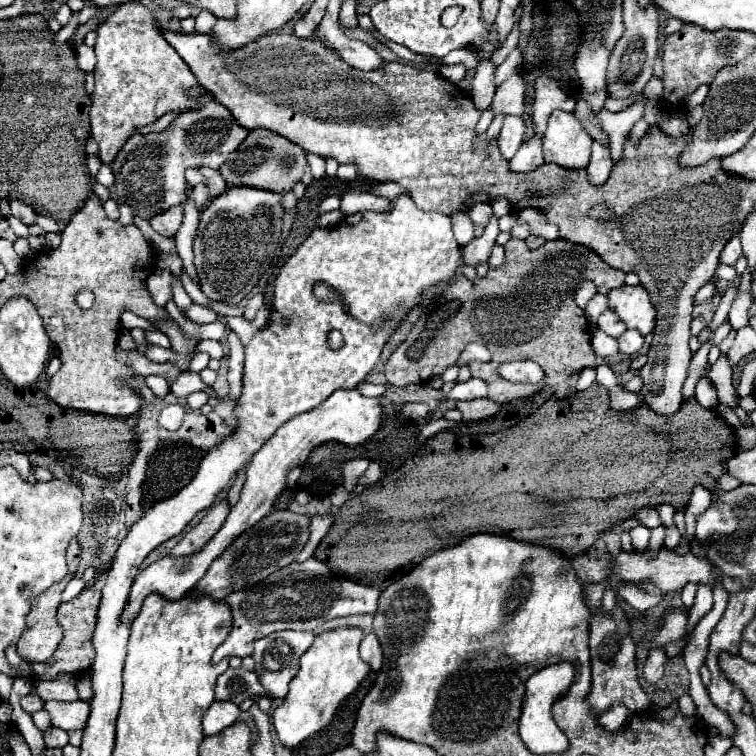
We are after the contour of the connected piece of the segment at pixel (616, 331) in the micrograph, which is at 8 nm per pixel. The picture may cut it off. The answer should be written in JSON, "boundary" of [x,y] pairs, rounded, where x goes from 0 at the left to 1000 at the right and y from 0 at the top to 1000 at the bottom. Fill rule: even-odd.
{"boundary":[[[803,409],[803,411],[798,411],[798,414],[792,417],[790,433],[792,433],[795,438],[800,438],[803,443],[808,443],[808,446],[819,446],[819,443],[827,438],[827,427],[824,427],[808,409]]]}

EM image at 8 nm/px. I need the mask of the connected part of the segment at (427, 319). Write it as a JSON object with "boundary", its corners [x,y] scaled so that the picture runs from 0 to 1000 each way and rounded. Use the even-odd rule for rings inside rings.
{"boundary":[[[679,313],[665,324],[665,329],[668,329],[668,345],[663,353],[647,356],[642,366],[628,366],[628,369],[618,369],[612,361],[607,361],[602,372],[591,377],[591,382],[586,382],[581,390],[575,390],[567,398],[567,403],[560,409],[554,425],[546,430],[538,448],[517,467],[515,478],[509,480],[509,499],[517,509],[536,512],[541,507],[562,507],[570,496],[583,496],[591,485],[602,483],[610,464],[623,451],[639,454],[652,470],[649,480],[623,480],[623,496],[639,501],[647,509],[644,525],[660,536],[676,533],[684,528],[700,528],[721,512],[729,512],[737,528],[747,528],[753,499],[769,485],[787,485],[787,467],[779,454],[779,427],[774,422],[771,409],[761,403],[758,388],[771,369],[782,369],[795,388],[806,388],[808,382],[827,377],[827,361],[806,353],[795,340],[784,337],[784,332],[779,332],[776,327],[769,327],[745,316],[726,319],[713,329],[700,329],[694,316]],[[694,475],[713,480],[716,488],[721,491],[721,501],[713,509],[708,512],[687,509],[660,499],[657,485],[663,480],[694,478]]]}

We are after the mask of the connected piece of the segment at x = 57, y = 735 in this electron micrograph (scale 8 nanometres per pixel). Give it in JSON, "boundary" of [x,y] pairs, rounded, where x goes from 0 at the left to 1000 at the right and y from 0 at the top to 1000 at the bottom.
{"boundary":[[[65,962],[60,970],[60,985],[62,988],[86,988],[91,983],[91,975],[83,964],[75,964],[75,962]]]}

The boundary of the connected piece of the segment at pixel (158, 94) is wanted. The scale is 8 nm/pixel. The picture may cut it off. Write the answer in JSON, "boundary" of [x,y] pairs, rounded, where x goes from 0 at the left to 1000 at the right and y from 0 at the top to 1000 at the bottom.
{"boundary":[[[165,4],[152,15],[136,33],[128,38],[126,57],[128,89],[126,89],[126,120],[120,123],[120,181],[128,187],[134,200],[134,213],[147,216],[157,200],[157,194],[171,184],[181,168],[200,165],[210,155],[226,147],[250,147],[261,142],[263,128],[250,128],[253,118],[263,118],[263,107],[250,94],[245,81],[234,73],[234,67],[218,54],[210,30],[200,22],[200,15],[187,4]]]}

